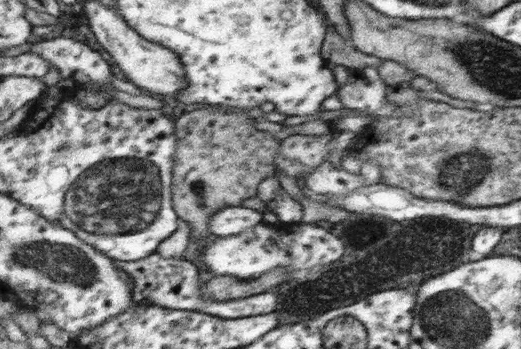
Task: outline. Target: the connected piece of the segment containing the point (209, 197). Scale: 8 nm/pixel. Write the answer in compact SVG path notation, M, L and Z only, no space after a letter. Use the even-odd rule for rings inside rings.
M203 105L187 110L177 121L179 150L176 151L174 183L172 184L172 203L176 207L178 218L190 225L190 239L194 241L212 241L217 238L211 233L209 221L220 210L238 206L244 199L258 194L259 185L278 168L275 158L282 147L274 139L274 134L259 131L254 127L254 118L242 109L229 109L225 106Z

